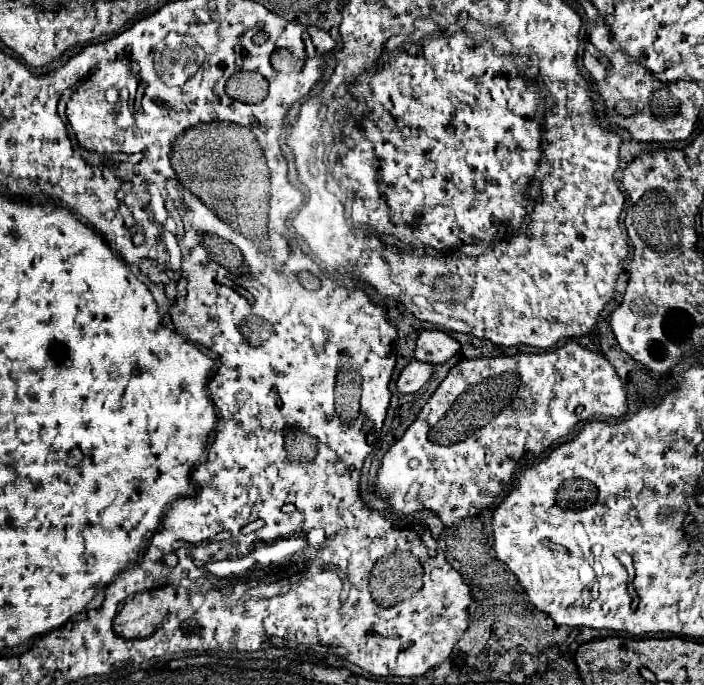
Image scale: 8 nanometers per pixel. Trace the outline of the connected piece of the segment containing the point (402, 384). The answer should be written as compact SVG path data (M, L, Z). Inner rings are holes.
M412 360L400 374L400 378L396 380L396 388L402 394L412 394L418 392L434 374L434 366L426 364L426 362L418 362Z

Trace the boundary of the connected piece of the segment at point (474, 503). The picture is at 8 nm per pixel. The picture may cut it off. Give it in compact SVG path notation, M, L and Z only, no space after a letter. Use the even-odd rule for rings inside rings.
M574 342L542 354L462 360L448 372L412 426L382 458L376 488L380 490L380 496L386 496L392 504L392 514L432 510L444 524L458 524L458 520L472 518L494 504L496 496L502 492L502 482L512 484L518 460L526 454L540 454L542 450L548 450L550 444L566 438L580 420L624 416L624 400L626 392L614 366L604 356ZM572 390L576 390L578 396L572 394ZM580 402L584 410L577 415L575 410Z

